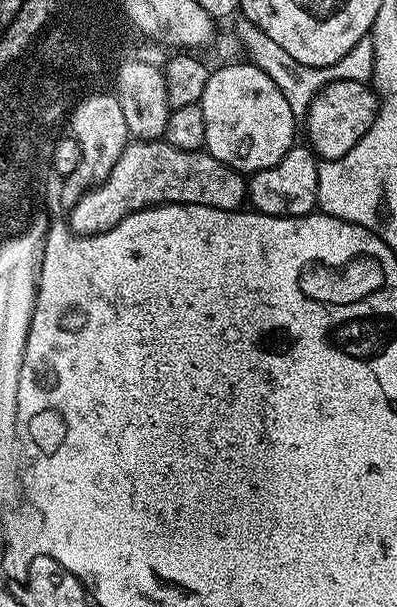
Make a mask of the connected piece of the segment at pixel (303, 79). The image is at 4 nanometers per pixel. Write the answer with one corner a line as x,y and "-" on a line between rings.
239,20
237,27
234,27
234,34
243,47
245,58
249,64
260,67
265,74
284,92
288,105
292,108
295,118
303,118
310,109
311,101
328,82
369,82
373,78
375,63
375,48
369,34
360,39
356,47
348,51
348,54
336,63
324,68
310,68
307,65
297,63
288,51
277,46
272,39
265,35
259,28
248,20

